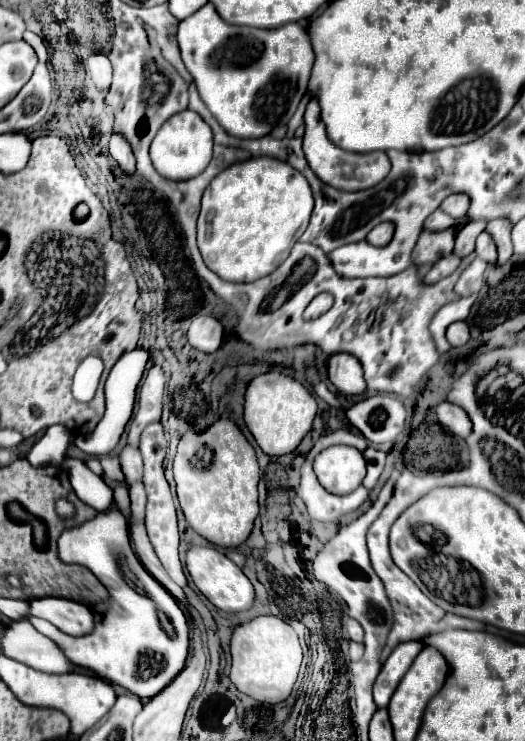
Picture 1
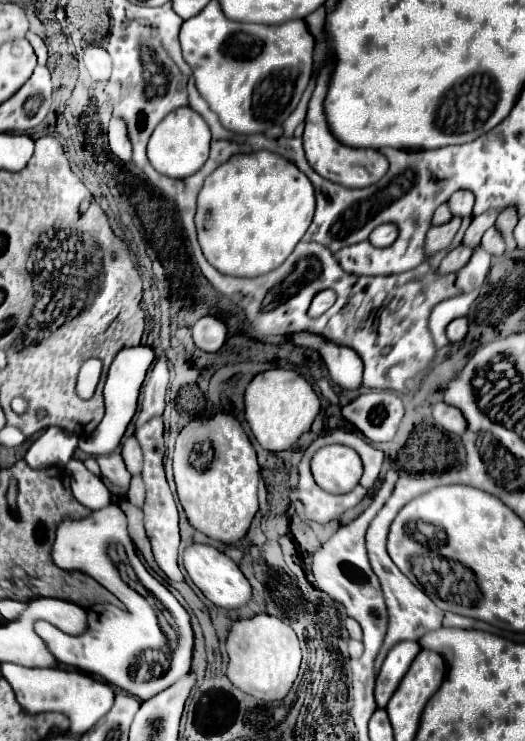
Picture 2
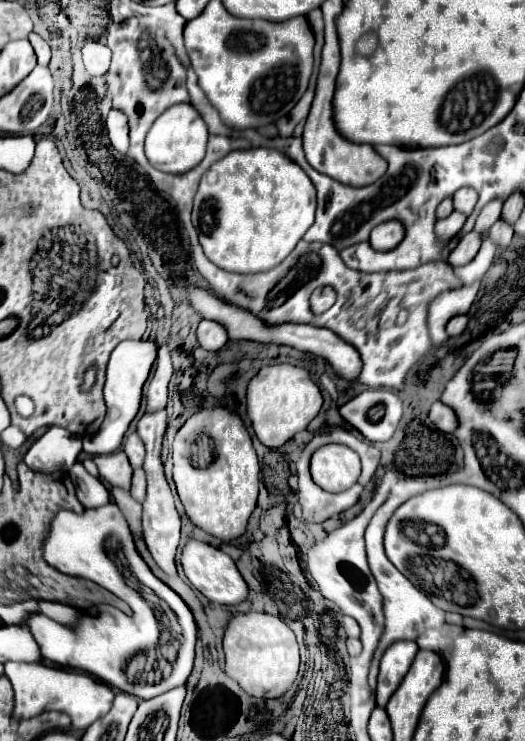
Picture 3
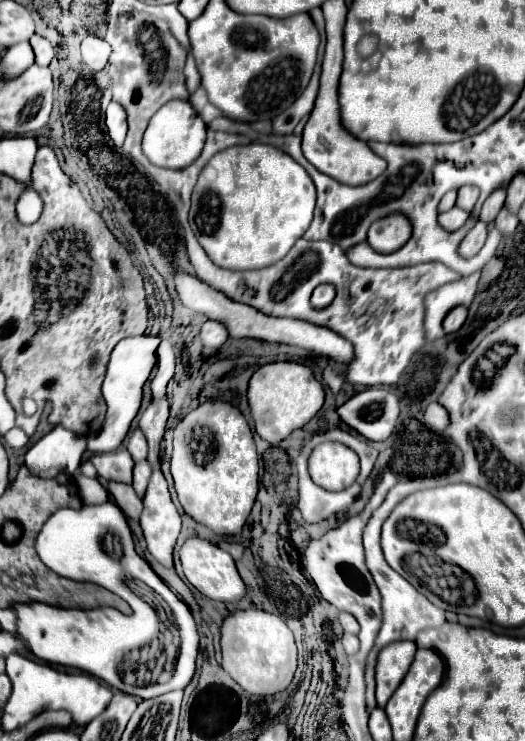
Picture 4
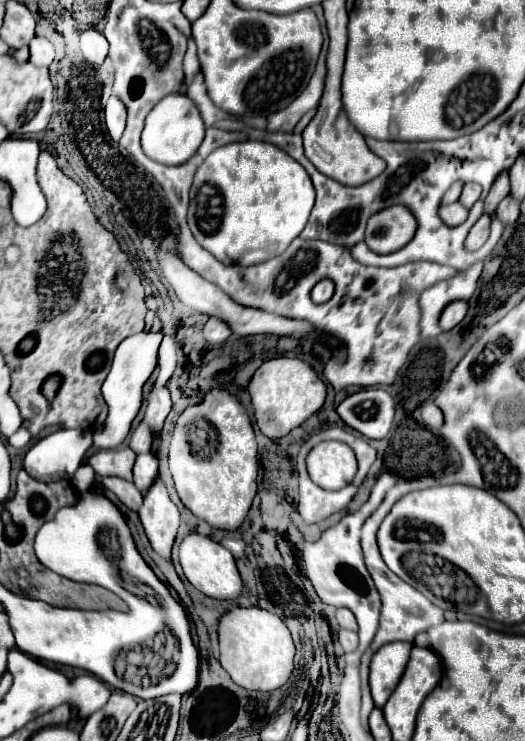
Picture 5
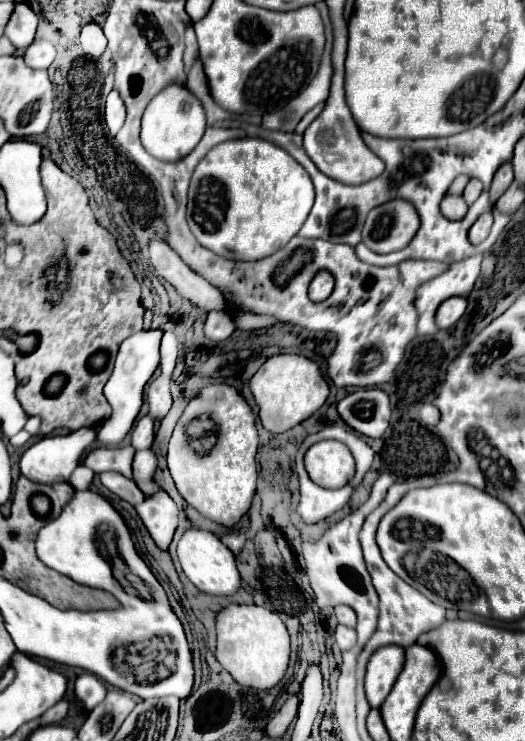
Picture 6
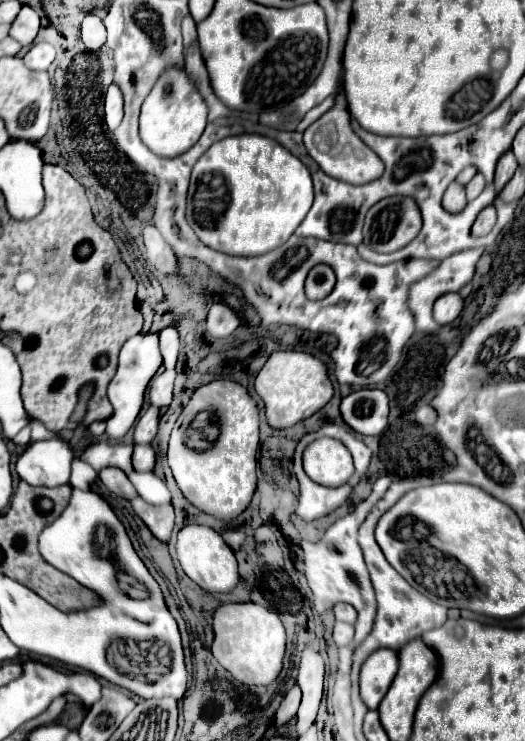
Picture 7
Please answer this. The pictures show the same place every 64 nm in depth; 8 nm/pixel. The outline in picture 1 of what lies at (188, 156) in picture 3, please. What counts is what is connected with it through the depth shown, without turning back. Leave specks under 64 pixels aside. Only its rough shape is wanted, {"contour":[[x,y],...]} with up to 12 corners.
{"contour":[[192,110],[164,122],[150,146],[168,180],[198,176],[212,130]]}

